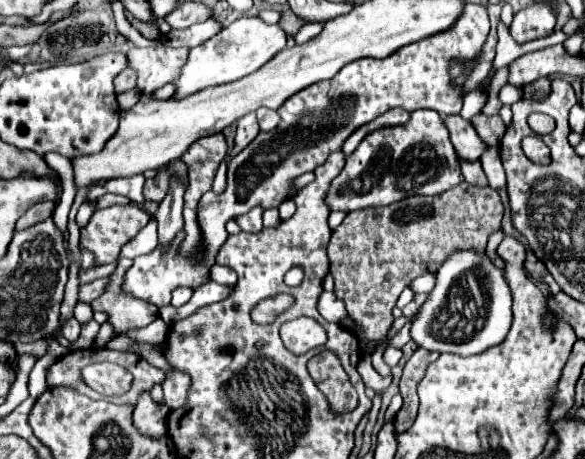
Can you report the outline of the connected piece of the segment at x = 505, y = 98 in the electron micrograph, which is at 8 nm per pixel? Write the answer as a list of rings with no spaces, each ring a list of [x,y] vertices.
[[[504,85],[502,91],[500,91],[500,101],[502,105],[512,105],[516,101],[522,99],[522,89],[514,87],[514,85]]]

